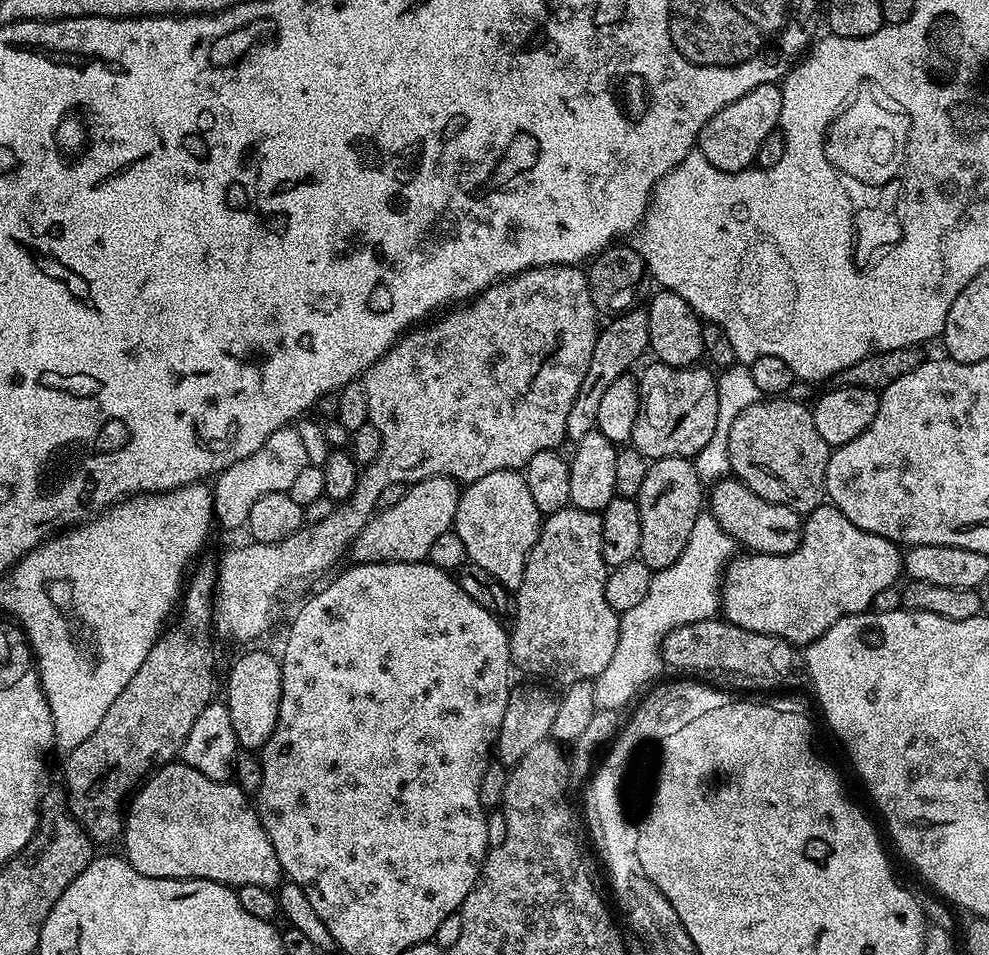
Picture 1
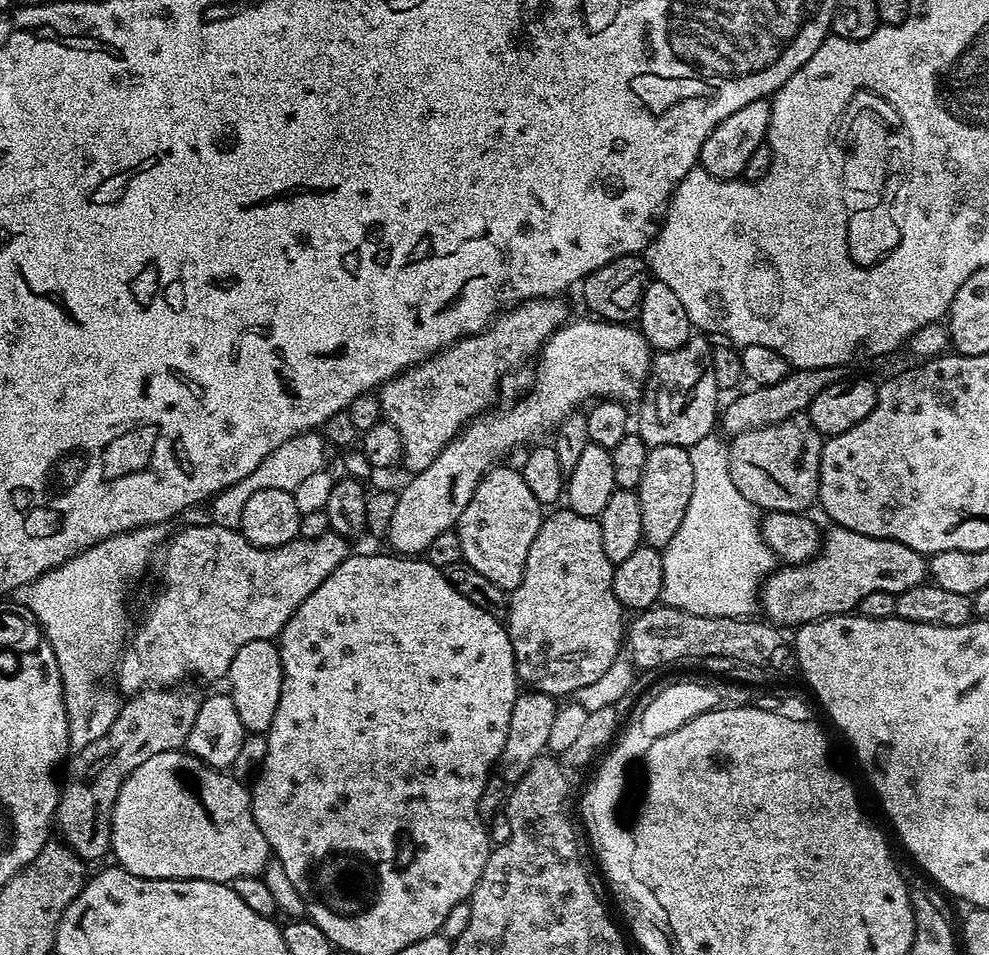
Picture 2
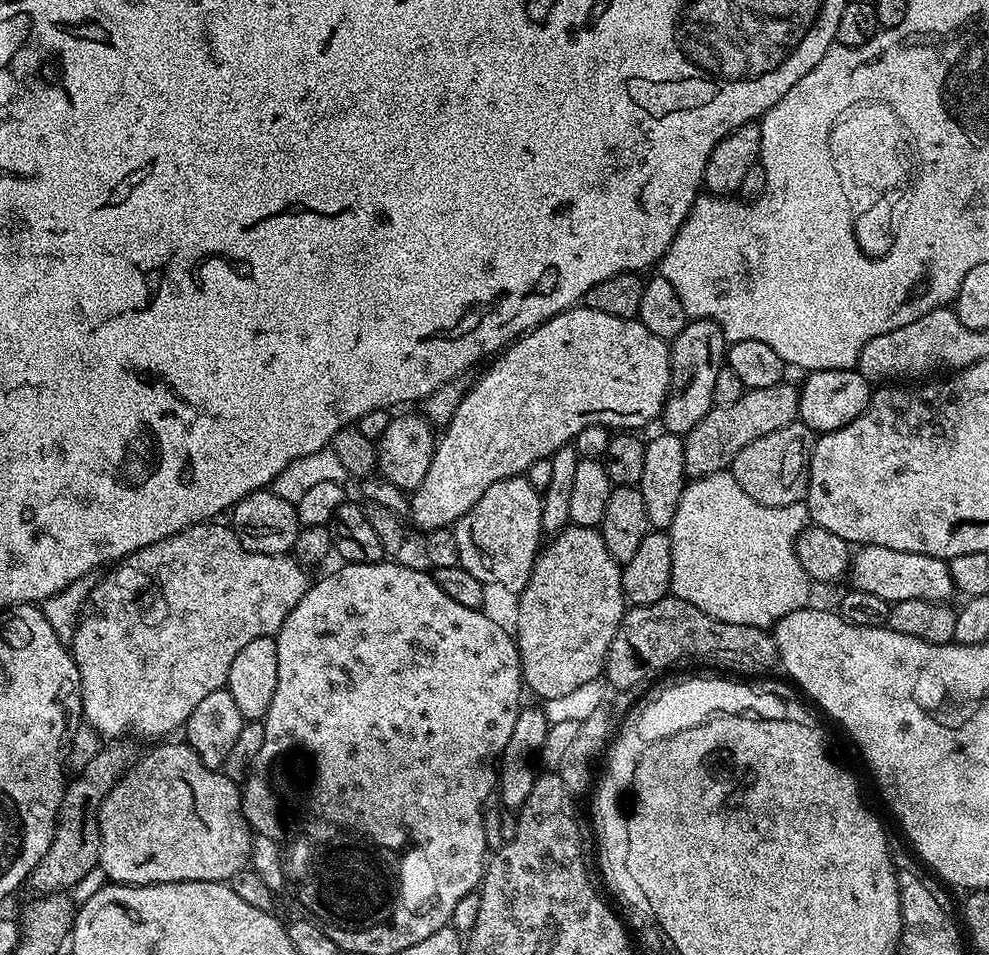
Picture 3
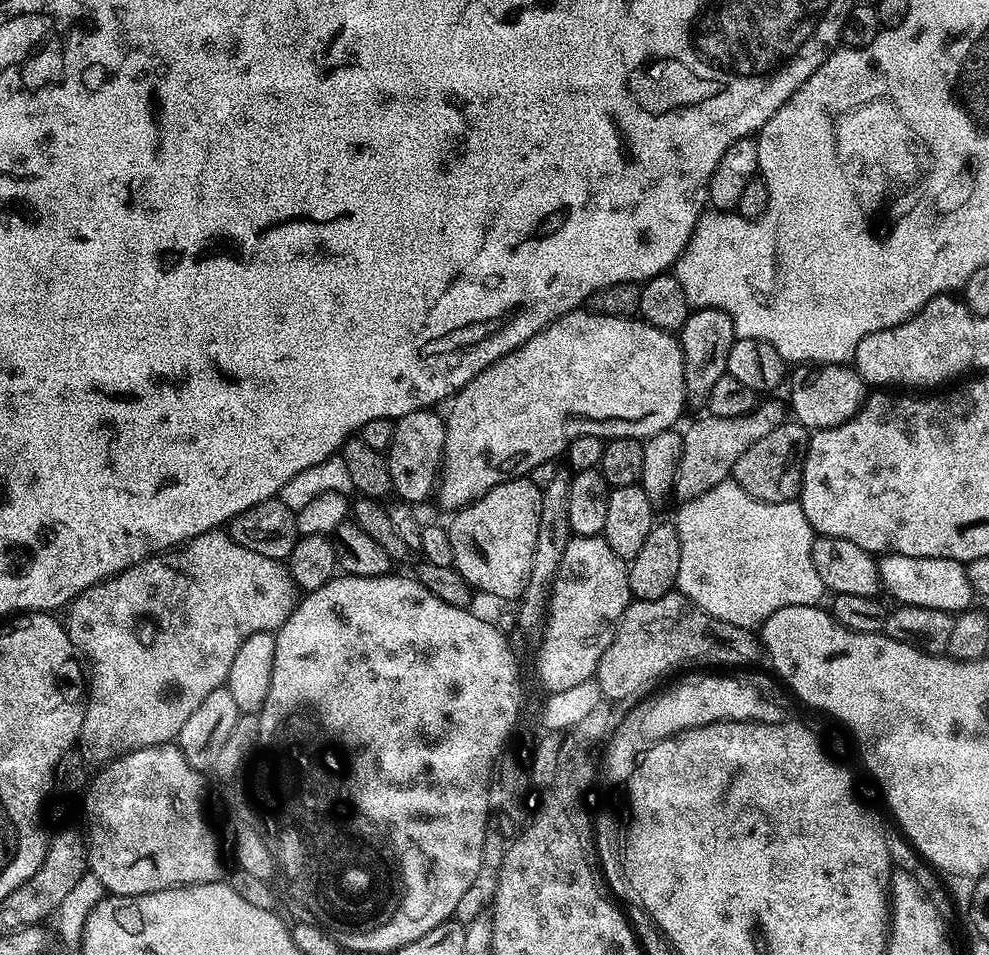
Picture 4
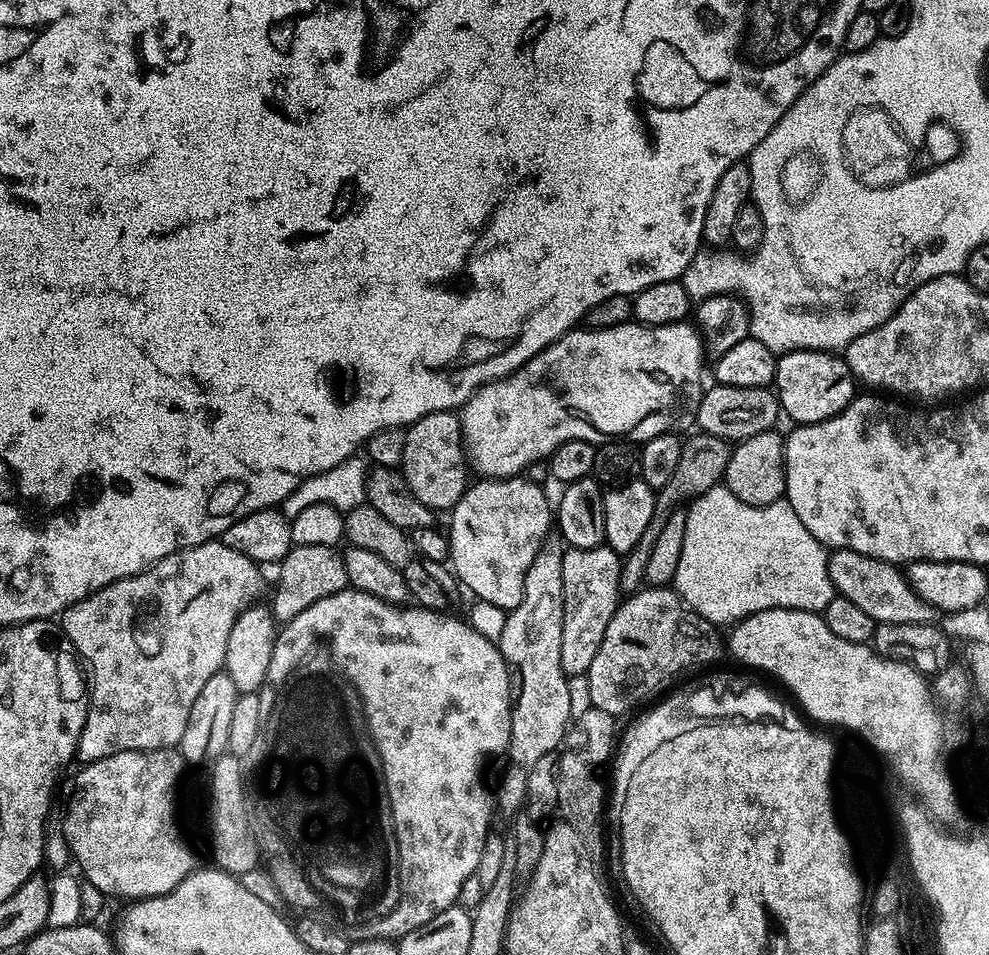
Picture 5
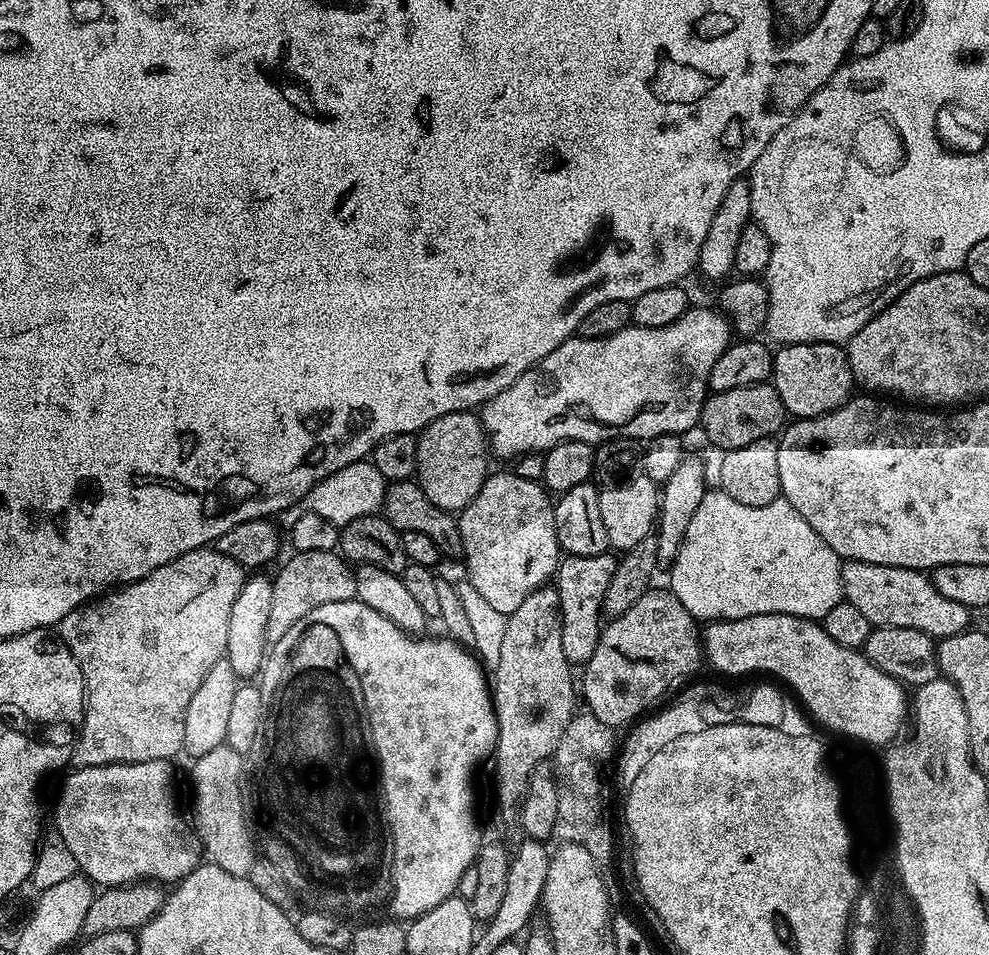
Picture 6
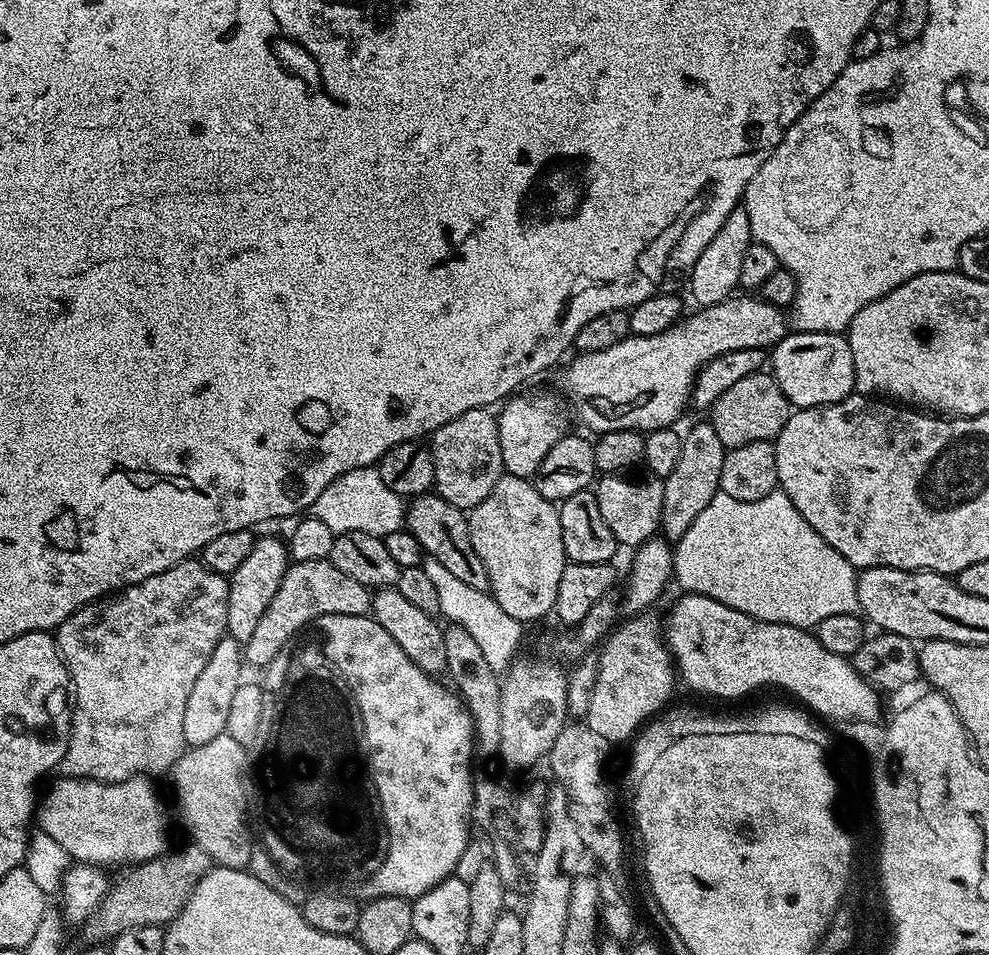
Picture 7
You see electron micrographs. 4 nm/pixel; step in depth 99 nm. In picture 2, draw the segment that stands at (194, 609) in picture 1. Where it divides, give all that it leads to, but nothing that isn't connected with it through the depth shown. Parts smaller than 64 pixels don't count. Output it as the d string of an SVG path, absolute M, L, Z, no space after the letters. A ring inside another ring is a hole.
M153 686L129 695L125 699L128 701L119 705L113 725L106 734L71 753L62 772L54 824L64 835L61 836L63 843L81 860L91 862L109 855L112 807L122 782L126 782L130 773L138 770L146 758L154 758L154 754L174 752L187 745L190 726L194 726L194 718L198 718L202 696L194 689L184 687L188 686Z

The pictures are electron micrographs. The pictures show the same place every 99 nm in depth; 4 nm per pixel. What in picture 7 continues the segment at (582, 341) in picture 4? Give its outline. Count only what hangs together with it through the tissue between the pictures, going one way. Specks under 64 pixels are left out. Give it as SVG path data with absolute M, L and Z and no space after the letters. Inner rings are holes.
M733 294L714 306L696 310L693 316L685 315L679 324L662 334L653 336L630 334L625 340L618 342L618 346L573 355L573 360L569 359L563 365L564 377L561 378L560 384L564 387L563 395L570 401L571 411L574 416L576 411L577 418L589 428L587 429L589 433L628 430L647 434L659 428L673 427L677 423L675 420L683 414L684 407L689 407L692 386L696 382L697 374L714 358L730 354L734 350L771 349L783 336L788 335L789 331L790 324L786 319L785 309L777 308L776 305L752 294Z

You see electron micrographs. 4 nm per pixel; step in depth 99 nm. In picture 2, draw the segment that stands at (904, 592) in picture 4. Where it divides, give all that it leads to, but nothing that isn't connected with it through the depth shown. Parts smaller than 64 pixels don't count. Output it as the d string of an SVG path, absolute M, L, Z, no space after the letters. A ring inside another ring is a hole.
M835 526L823 533L820 555L804 564L777 567L764 581L758 597L763 615L777 626L799 626L829 616L848 614L874 590L905 592L925 583L928 560L925 553L910 550L902 542L870 538Z

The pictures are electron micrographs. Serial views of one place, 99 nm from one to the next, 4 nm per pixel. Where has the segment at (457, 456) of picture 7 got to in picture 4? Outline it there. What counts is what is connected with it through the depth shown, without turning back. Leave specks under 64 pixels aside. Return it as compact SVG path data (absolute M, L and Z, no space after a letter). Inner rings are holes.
M432 408L414 410L400 417L394 426L394 438L386 453L392 492L408 504L420 504L428 495L437 491L442 479L444 447L446 446L445 417Z

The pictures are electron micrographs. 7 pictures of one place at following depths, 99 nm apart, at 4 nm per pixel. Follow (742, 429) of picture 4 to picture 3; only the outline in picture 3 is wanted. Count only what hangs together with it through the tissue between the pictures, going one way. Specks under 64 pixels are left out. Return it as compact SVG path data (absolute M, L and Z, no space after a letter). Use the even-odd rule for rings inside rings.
M783 380L774 386L747 389L738 402L730 403L729 406L713 405L706 417L692 431L685 433L685 475L696 479L725 471L743 446L782 426L795 423L800 413L800 391L795 383L792 385L789 382Z

